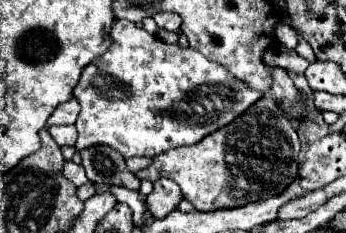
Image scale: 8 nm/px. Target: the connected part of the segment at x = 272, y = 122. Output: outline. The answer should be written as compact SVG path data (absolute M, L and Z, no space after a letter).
M261 97L247 113L231 121L231 125L203 137L191 147L183 145L181 149L153 157L153 163L135 175L147 181L169 177L181 187L183 197L197 211L215 211L247 205L285 191L297 177L299 151L301 143L293 123L285 117L275 99Z

